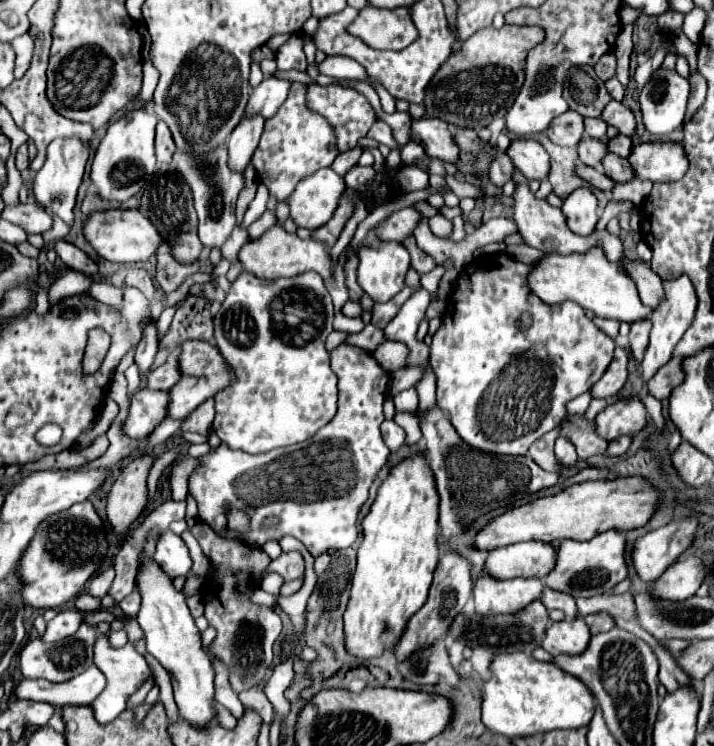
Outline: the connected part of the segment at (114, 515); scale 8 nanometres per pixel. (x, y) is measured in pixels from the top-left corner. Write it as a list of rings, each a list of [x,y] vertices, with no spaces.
[[[154,457],[132,459],[112,483],[106,497],[106,521],[116,535],[122,535],[142,515],[146,507],[146,477]]]

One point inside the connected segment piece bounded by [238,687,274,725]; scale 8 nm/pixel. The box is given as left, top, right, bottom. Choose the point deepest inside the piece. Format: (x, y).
(254, 697)

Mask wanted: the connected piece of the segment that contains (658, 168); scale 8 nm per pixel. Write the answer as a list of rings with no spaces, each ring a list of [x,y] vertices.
[[[640,143],[628,161],[636,177],[650,181],[678,181],[688,169],[682,143]]]

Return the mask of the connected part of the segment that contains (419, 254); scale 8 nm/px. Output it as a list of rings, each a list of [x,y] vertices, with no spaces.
[[[408,235],[408,237],[402,241],[402,245],[408,249],[408,253],[410,253],[410,257],[412,257],[412,267],[414,267],[418,273],[428,273],[428,271],[432,271],[432,269],[436,267],[436,261],[434,261],[428,253],[424,253],[422,249],[418,249],[414,235]]]

